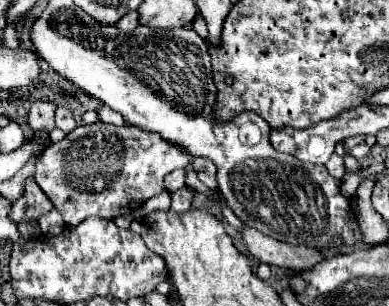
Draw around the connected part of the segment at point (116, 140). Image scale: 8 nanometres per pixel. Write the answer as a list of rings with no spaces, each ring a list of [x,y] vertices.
[[[82,124],[74,128],[64,140],[50,144],[36,160],[36,184],[50,198],[54,208],[60,210],[68,226],[78,226],[88,216],[100,216],[112,220],[120,214],[132,214],[148,198],[156,196],[164,188],[164,176],[180,166],[188,166],[188,154],[172,142],[164,142],[160,134],[140,130],[138,126],[114,126],[114,124]]]

